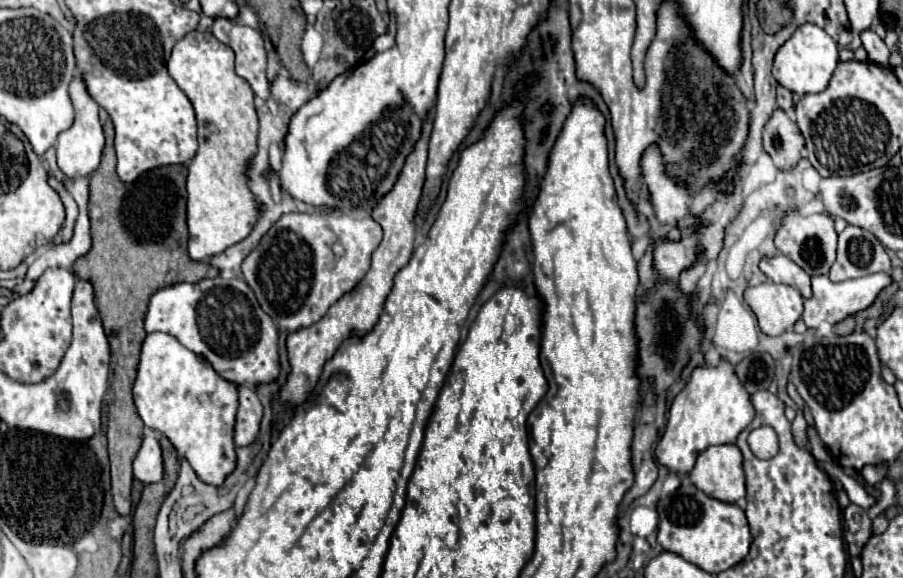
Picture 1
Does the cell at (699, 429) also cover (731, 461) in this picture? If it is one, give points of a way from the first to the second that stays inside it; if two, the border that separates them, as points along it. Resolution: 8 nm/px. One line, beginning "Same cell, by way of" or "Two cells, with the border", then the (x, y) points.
Two cells, with the border (687, 480), (688, 477), (691, 475), (693, 468), (695, 467), (697, 458), (705, 450), (707, 450), (708, 447), (722, 446), (723, 444), (736, 445)

